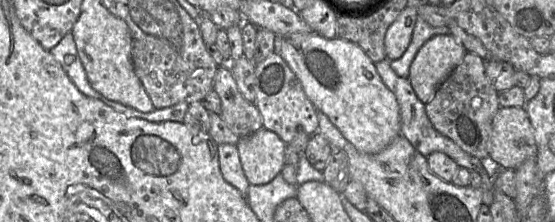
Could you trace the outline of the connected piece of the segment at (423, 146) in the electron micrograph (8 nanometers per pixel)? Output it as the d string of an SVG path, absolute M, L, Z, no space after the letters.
M383 60L375 63L376 70L387 88L393 92L396 97L400 110L400 129L401 134L408 139L412 146L423 156L428 157L434 152L442 152L453 159L459 167L464 167L469 171L479 173L482 178L481 188L484 190L493 190L493 185L488 172L485 170L482 160L471 156L463 151L451 139L439 133L430 122L425 104L417 97L411 83L408 79L399 77L390 66L391 60Z

